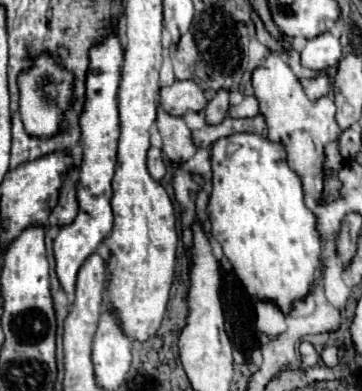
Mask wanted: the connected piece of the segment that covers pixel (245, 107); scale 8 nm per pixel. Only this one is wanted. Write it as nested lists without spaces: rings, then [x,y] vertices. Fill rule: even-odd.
[[[246,95],[242,99],[242,103],[232,105],[230,111],[228,111],[228,115],[236,117],[236,119],[238,117],[256,117],[258,113],[260,113],[260,105],[258,105],[258,99],[254,95]]]

